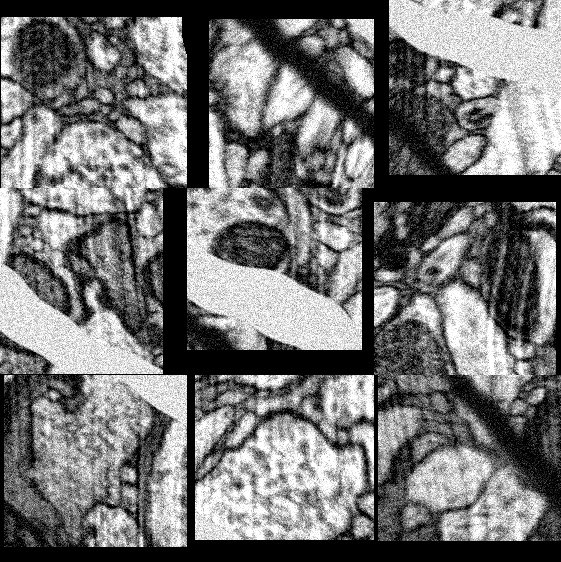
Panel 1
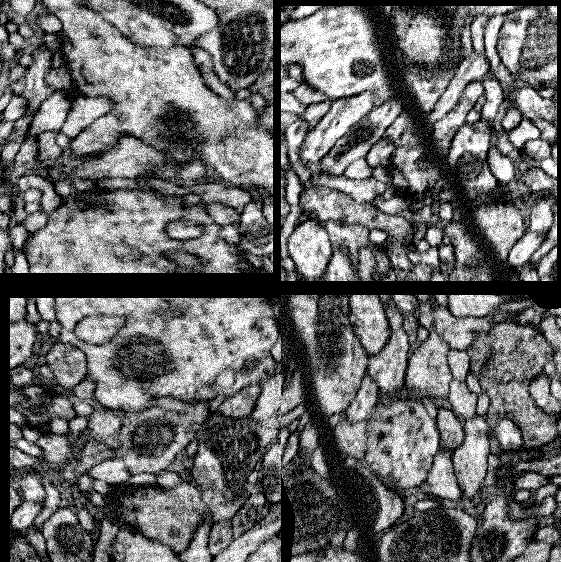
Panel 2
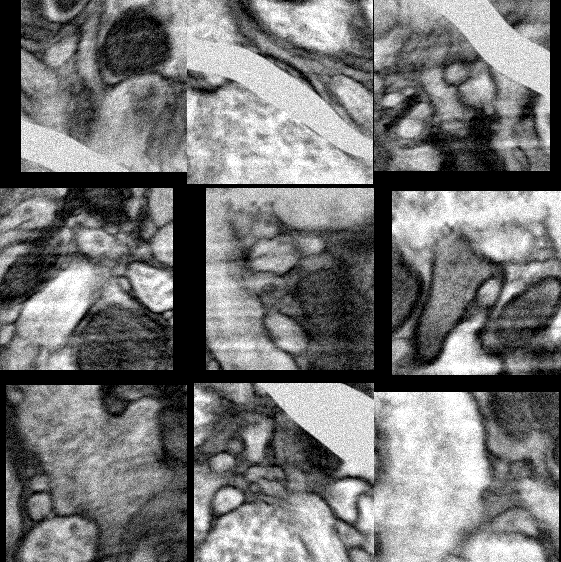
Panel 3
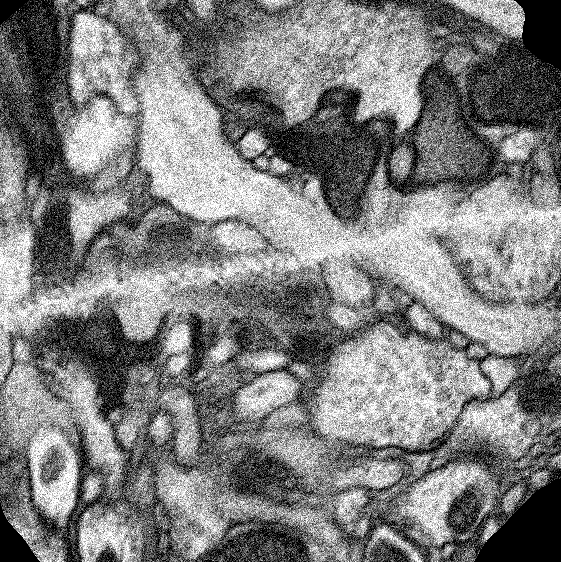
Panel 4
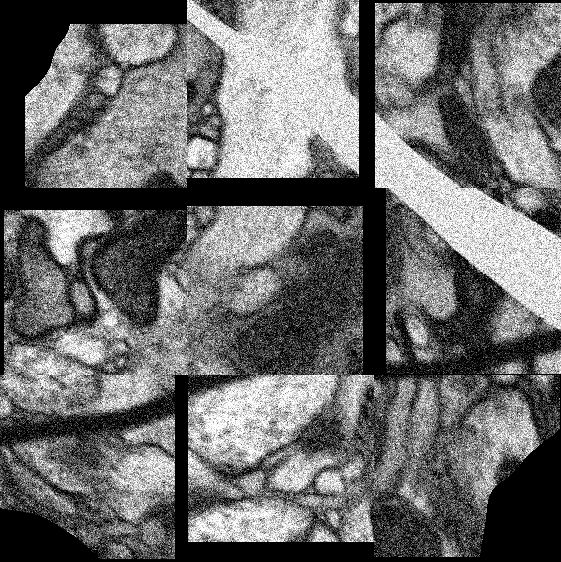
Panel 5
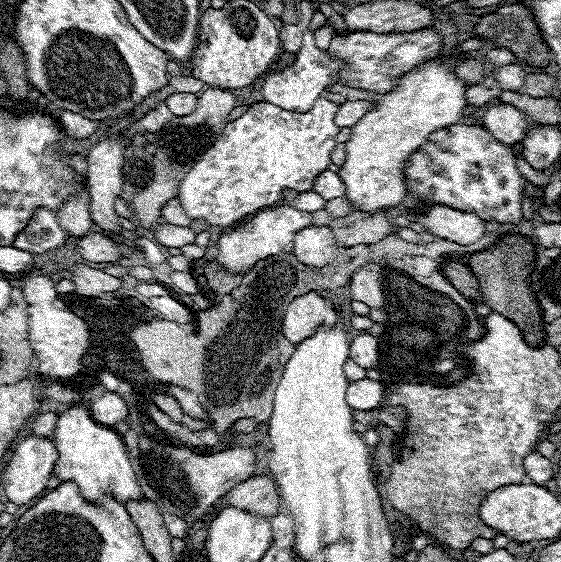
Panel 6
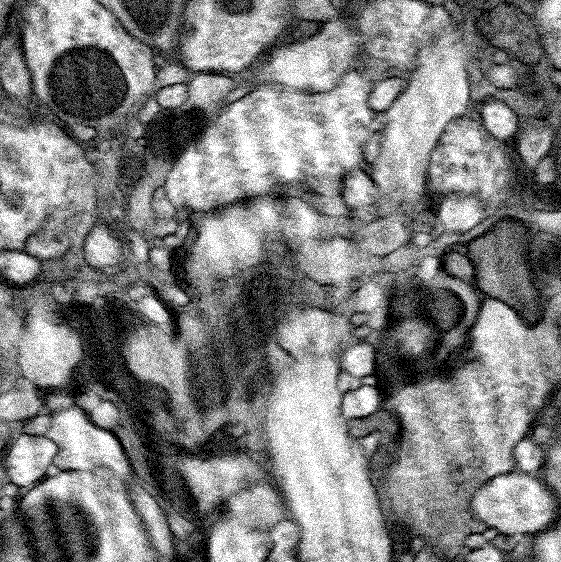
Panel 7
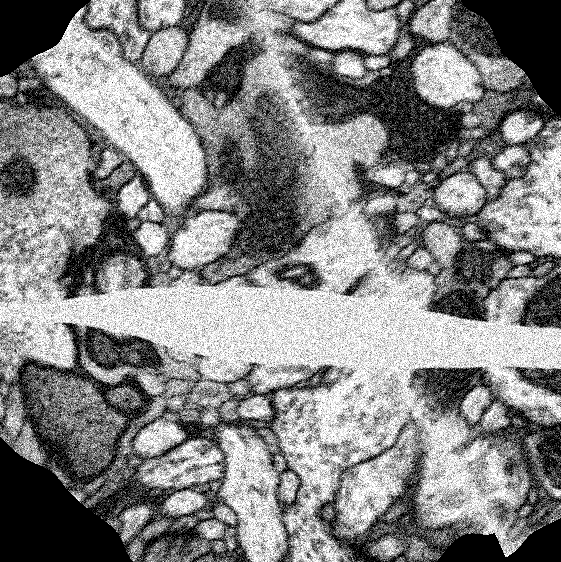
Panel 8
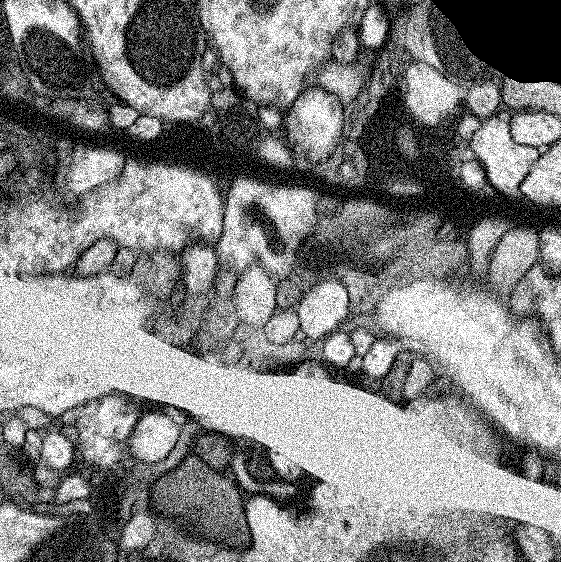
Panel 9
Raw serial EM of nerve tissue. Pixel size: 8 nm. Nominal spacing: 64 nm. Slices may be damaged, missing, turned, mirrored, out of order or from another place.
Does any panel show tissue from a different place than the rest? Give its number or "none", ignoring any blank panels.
2

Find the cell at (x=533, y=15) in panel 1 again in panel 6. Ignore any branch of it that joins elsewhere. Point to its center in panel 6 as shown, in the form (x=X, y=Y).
(x=336, y=208)

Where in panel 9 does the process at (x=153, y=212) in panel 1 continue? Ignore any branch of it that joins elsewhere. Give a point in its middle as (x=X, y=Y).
(x=140, y=532)

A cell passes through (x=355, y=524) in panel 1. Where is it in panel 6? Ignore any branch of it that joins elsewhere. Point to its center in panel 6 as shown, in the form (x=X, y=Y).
(x=337, y=156)

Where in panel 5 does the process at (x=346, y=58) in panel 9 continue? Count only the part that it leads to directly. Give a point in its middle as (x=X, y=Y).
(x=455, y=393)

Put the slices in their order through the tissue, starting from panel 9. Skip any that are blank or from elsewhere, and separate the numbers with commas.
9, 8, 7, 6, 5, 4, 3, 1

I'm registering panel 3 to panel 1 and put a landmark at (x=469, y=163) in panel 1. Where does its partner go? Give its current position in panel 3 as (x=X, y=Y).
(x=282, y=345)

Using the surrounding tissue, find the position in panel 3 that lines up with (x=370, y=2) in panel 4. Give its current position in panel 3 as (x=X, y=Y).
(x=37, y=464)

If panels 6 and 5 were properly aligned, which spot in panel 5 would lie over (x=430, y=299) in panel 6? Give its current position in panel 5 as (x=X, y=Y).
(x=116, y=284)

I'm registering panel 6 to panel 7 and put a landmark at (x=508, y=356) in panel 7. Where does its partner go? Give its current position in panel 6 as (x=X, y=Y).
(x=514, y=373)

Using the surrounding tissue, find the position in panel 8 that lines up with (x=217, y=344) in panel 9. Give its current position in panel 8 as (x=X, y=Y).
(x=187, y=397)

